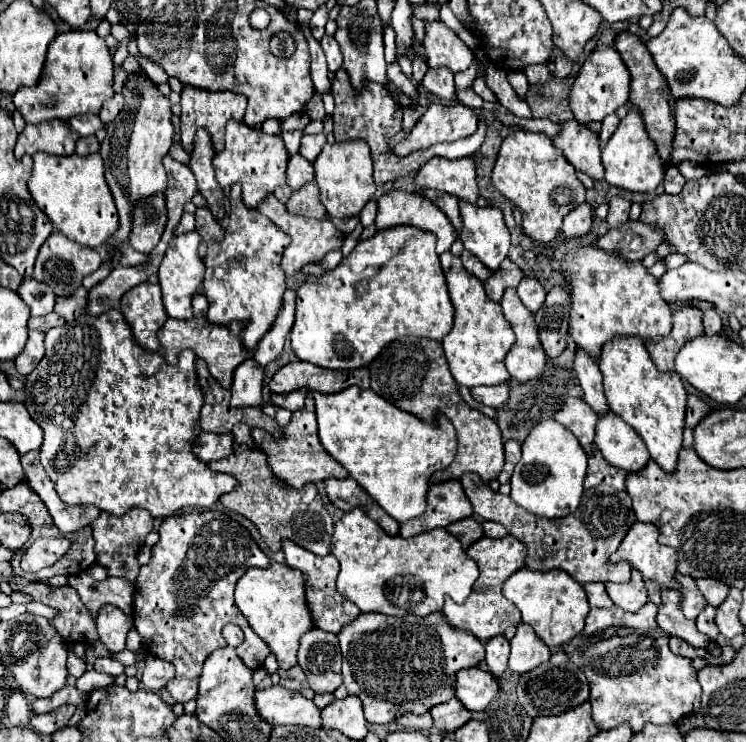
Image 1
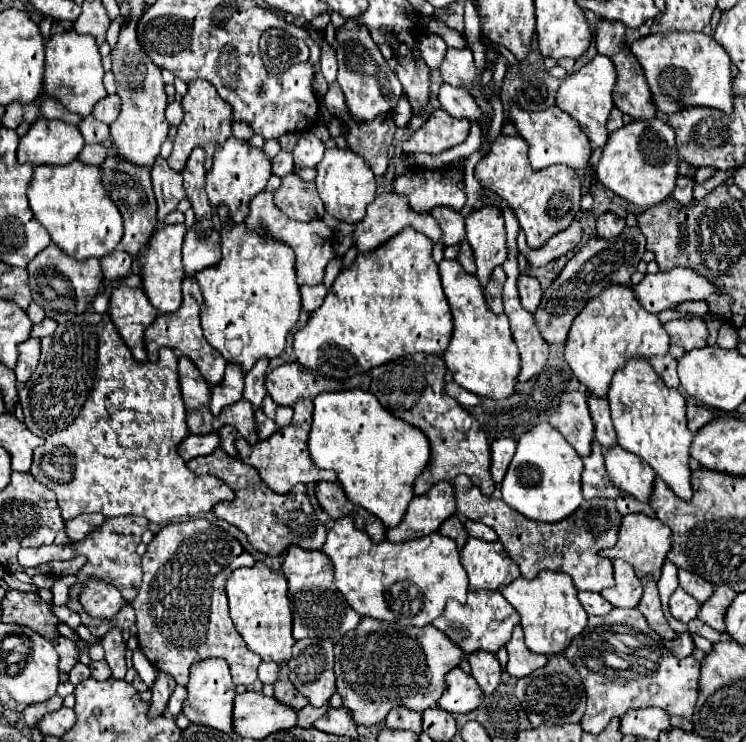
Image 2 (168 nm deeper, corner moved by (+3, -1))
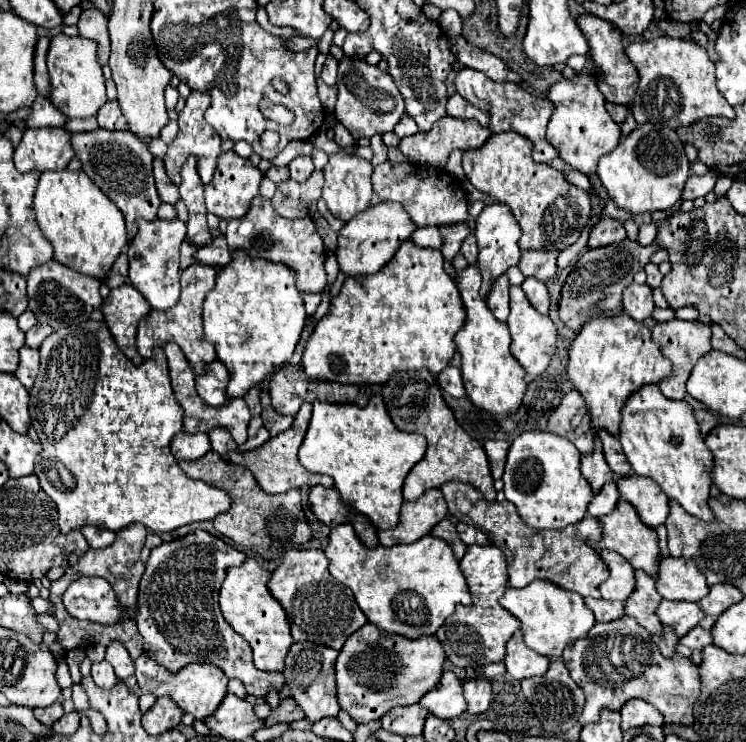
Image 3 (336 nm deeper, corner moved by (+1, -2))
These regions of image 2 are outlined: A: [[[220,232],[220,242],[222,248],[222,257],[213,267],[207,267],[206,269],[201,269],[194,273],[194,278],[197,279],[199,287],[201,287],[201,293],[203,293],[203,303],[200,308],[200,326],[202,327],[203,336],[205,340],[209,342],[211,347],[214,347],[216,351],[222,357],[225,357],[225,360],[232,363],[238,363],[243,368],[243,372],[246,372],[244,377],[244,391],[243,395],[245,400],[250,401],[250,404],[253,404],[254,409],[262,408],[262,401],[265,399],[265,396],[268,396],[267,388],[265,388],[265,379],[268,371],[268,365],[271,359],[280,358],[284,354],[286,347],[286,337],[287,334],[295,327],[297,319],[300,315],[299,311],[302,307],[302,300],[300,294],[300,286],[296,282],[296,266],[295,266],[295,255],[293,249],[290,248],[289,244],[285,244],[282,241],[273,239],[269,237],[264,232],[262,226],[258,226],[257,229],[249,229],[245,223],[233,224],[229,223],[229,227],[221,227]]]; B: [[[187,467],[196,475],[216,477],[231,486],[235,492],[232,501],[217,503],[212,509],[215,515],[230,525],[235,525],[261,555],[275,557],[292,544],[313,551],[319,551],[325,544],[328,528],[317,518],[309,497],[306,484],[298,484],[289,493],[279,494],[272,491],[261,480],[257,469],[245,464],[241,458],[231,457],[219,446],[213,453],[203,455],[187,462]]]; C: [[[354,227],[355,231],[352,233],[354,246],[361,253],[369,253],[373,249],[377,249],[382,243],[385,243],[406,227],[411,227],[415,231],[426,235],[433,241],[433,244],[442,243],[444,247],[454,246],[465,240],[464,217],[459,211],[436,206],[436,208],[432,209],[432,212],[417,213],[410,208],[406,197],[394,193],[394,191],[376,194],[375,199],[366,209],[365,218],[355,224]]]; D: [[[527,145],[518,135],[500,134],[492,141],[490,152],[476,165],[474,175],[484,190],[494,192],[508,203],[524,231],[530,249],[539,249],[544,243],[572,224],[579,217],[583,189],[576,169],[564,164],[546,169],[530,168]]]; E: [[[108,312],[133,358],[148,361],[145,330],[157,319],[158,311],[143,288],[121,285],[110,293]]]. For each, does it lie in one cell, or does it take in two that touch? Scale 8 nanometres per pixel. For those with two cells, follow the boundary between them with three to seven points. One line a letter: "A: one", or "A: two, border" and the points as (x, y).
A: two, border (270, 359), (262, 357), (246, 372)
B: one
C: two, border (431, 212), (430, 214), (440, 226), (442, 242)
D: one
E: one

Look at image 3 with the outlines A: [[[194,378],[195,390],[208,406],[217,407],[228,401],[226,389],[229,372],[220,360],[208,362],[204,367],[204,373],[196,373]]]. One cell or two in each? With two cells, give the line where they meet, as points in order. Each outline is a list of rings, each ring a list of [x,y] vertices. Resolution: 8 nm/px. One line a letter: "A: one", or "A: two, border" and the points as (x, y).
A: one

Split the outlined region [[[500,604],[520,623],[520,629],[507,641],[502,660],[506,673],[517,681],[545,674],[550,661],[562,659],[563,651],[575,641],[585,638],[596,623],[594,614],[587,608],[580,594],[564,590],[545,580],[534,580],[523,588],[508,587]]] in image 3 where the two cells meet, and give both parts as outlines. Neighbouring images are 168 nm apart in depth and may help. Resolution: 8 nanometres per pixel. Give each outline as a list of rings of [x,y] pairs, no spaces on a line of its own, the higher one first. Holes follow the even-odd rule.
[[[534,580],[523,588],[508,587],[500,604],[519,620],[525,645],[550,661],[562,659],[563,651],[575,641],[585,638],[596,623],[594,614],[587,608],[580,594],[564,590],[545,580]]]
[[[520,629],[516,630],[507,641],[505,657],[502,661],[506,673],[517,681],[543,675],[550,665],[548,658],[525,645],[524,634]]]

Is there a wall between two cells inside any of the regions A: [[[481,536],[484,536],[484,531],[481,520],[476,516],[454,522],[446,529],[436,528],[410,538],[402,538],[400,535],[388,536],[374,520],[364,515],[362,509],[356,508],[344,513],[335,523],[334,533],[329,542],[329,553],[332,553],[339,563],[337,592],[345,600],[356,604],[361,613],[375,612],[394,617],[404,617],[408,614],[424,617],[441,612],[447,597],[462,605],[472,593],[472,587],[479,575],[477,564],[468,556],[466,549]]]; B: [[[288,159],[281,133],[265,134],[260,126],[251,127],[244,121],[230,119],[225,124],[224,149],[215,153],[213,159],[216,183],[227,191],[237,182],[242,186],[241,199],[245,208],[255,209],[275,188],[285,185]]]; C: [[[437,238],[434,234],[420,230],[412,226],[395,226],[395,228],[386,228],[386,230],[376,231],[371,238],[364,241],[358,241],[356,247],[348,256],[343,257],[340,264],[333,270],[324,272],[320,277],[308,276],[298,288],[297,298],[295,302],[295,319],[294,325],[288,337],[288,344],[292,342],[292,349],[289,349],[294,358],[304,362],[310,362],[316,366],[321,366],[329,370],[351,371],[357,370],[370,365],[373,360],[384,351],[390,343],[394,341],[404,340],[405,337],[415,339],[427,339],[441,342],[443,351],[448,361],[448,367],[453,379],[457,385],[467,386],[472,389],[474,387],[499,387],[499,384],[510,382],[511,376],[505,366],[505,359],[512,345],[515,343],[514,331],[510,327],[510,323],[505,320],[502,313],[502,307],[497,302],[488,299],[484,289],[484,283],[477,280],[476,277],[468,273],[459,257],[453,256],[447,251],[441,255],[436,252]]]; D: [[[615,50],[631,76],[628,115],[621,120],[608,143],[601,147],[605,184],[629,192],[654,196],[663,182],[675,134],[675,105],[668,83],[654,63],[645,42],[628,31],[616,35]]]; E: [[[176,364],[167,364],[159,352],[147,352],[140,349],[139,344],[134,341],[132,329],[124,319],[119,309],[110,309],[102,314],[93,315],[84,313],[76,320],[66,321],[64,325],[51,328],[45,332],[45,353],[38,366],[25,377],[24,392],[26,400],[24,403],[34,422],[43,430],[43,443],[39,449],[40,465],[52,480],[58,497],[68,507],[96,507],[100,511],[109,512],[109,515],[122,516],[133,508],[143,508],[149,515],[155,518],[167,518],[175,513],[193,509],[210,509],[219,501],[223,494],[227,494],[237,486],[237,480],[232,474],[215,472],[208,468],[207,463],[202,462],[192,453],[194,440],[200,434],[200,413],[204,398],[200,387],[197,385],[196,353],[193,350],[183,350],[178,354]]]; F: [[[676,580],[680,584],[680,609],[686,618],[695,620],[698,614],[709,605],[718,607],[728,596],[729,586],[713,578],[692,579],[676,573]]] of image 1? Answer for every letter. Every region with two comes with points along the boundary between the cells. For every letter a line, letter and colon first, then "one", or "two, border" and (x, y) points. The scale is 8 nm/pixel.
A: two, border (444, 529), (449, 531), (465, 549)
B: one
C: two, border (439, 255), (438, 259), (445, 278), (449, 300), (453, 306), (452, 327), (441, 341)
D: two, border (630, 106), (641, 116), (647, 135), (655, 144), (659, 156), (667, 164)
E: one
F: two, border (695, 579), (695, 586), (707, 604)

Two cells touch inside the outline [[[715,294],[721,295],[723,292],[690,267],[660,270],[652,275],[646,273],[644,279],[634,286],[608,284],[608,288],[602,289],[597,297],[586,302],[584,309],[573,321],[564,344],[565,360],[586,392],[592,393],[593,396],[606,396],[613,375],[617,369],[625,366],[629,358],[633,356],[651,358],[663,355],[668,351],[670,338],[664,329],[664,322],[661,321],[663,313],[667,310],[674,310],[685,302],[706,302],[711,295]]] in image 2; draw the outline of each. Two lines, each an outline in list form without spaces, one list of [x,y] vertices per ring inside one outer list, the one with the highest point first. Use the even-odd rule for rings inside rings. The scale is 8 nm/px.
[[[676,267],[668,271],[660,270],[652,275],[646,273],[644,279],[638,285],[632,286],[632,289],[642,308],[658,315],[663,315],[667,310],[674,310],[685,302],[706,302],[711,295],[723,294],[721,289],[713,286],[711,281],[699,275],[690,267]]]
[[[608,284],[608,288],[586,302],[566,336],[564,357],[586,392],[606,396],[613,375],[633,356],[651,358],[669,349],[669,335],[661,315],[642,308],[632,286]]]

